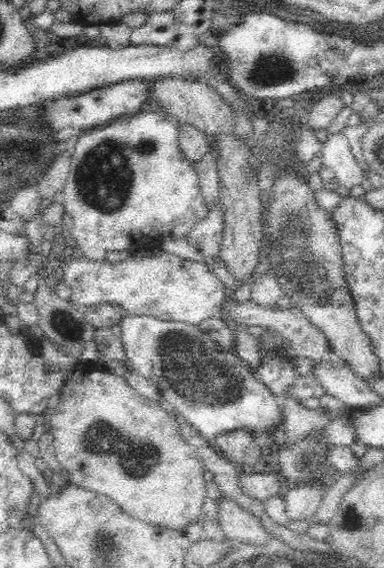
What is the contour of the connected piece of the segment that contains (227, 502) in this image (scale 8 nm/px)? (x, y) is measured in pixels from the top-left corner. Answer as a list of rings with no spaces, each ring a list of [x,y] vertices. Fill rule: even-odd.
[[[221,496],[216,500],[218,502],[219,525],[225,535],[237,544],[246,542],[262,542],[270,538],[270,534],[262,528],[248,511],[242,509],[238,503],[226,496]]]

